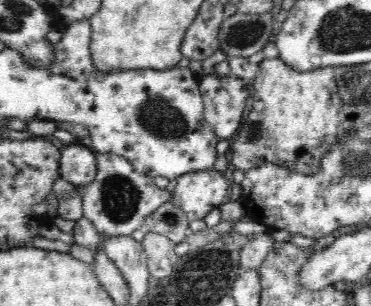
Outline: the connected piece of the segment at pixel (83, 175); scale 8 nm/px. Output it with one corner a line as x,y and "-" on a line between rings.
79,142
64,146
60,156
60,178
77,185
89,185
97,175
96,153

